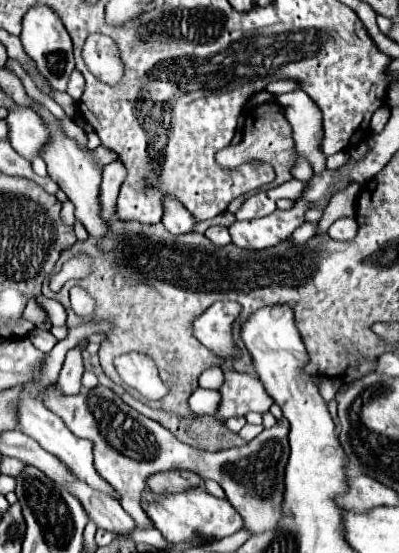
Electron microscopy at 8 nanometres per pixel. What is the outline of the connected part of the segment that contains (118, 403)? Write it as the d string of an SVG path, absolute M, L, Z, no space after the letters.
M46 386L40 390L40 398L48 410L52 410L64 420L64 424L74 436L86 438L94 444L96 472L114 488L114 492L122 500L122 507L136 520L138 528L146 528L150 524L138 502L140 494L146 490L148 474L174 468L186 468L200 474L202 478L216 480L224 488L228 502L242 516L244 528L250 530L250 534L264 534L278 528L284 516L284 474L290 454L290 424L286 418L278 420L272 428L262 430L250 444L244 444L240 448L200 452L180 442L170 430L166 430L156 420L150 420L132 410L106 386L82 390L76 396L62 396L56 386Z

